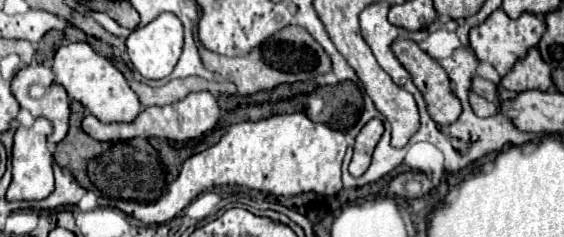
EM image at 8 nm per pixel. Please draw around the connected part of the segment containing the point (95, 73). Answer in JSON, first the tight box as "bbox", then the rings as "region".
{"bbox":[54,43,140,123],"region":[[[66,43],[54,55],[54,75],[70,99],[80,101],[102,123],[130,123],[140,113],[138,95],[130,89],[124,75],[102,55],[98,55],[88,43]]]}

